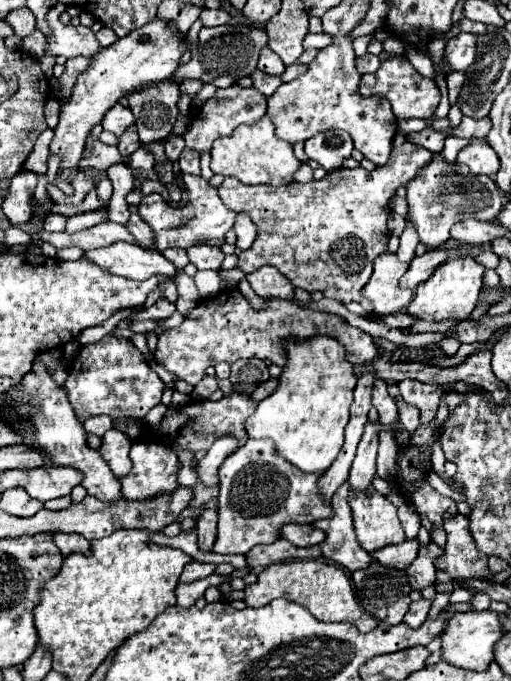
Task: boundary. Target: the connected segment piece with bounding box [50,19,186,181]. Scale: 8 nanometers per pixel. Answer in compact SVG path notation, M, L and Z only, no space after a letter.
M154 19L146 27L140 27L138 31L118 39L110 47L102 49L94 59L88 71L84 71L76 85L72 87L70 99L62 101L60 105L60 121L54 129L54 139L50 143L50 153L64 155L60 171L70 181L70 175L74 175L78 161L84 151L84 143L92 131L94 125L98 125L104 117L104 113L116 105L122 97L142 89L150 83L162 83L170 81L170 75L178 69L178 59L184 53L186 43L180 39L180 35L164 21Z

